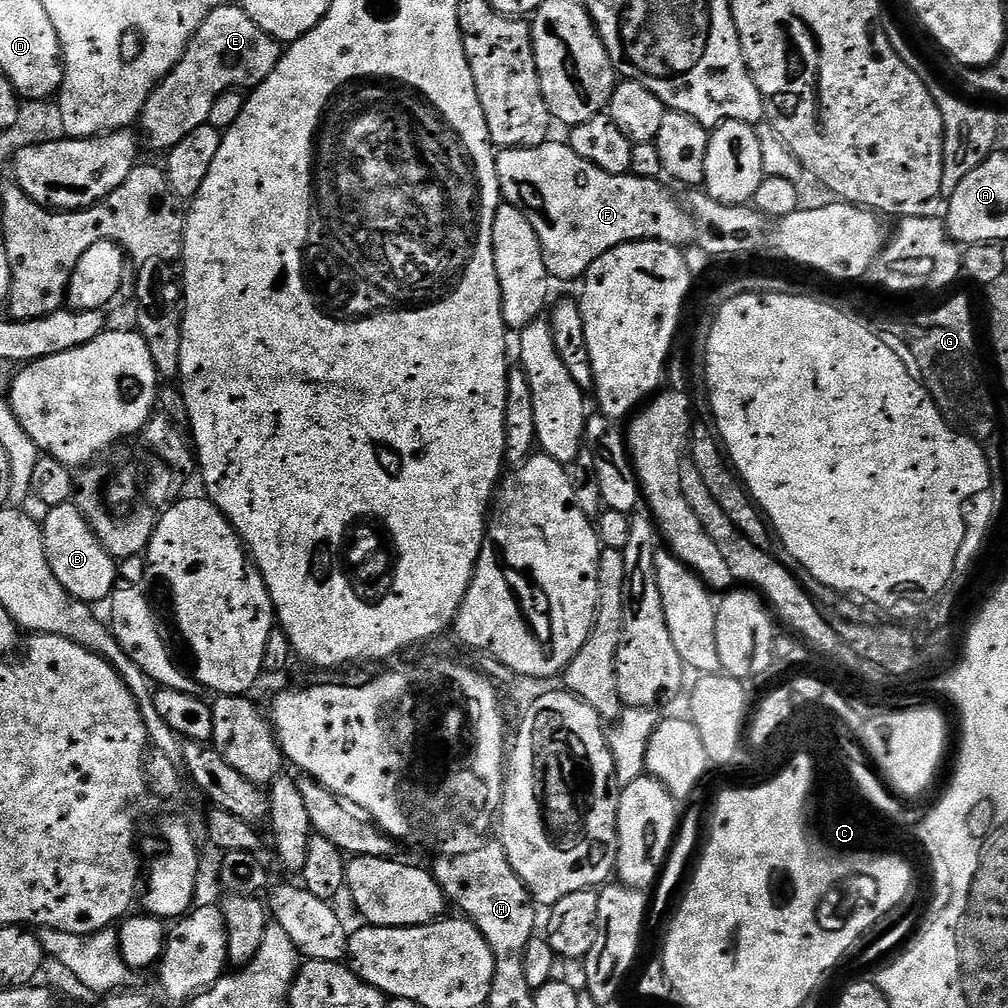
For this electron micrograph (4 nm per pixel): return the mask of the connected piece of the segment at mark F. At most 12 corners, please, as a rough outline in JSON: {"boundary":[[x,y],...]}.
{"boundary":[[566,142],[496,153],[501,197],[553,281],[696,221],[660,180],[615,176]]}

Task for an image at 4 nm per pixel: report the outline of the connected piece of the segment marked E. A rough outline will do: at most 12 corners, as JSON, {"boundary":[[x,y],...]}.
{"boundary":[[215,8],[153,90],[138,128],[173,148],[218,94],[256,88],[281,41]]}

